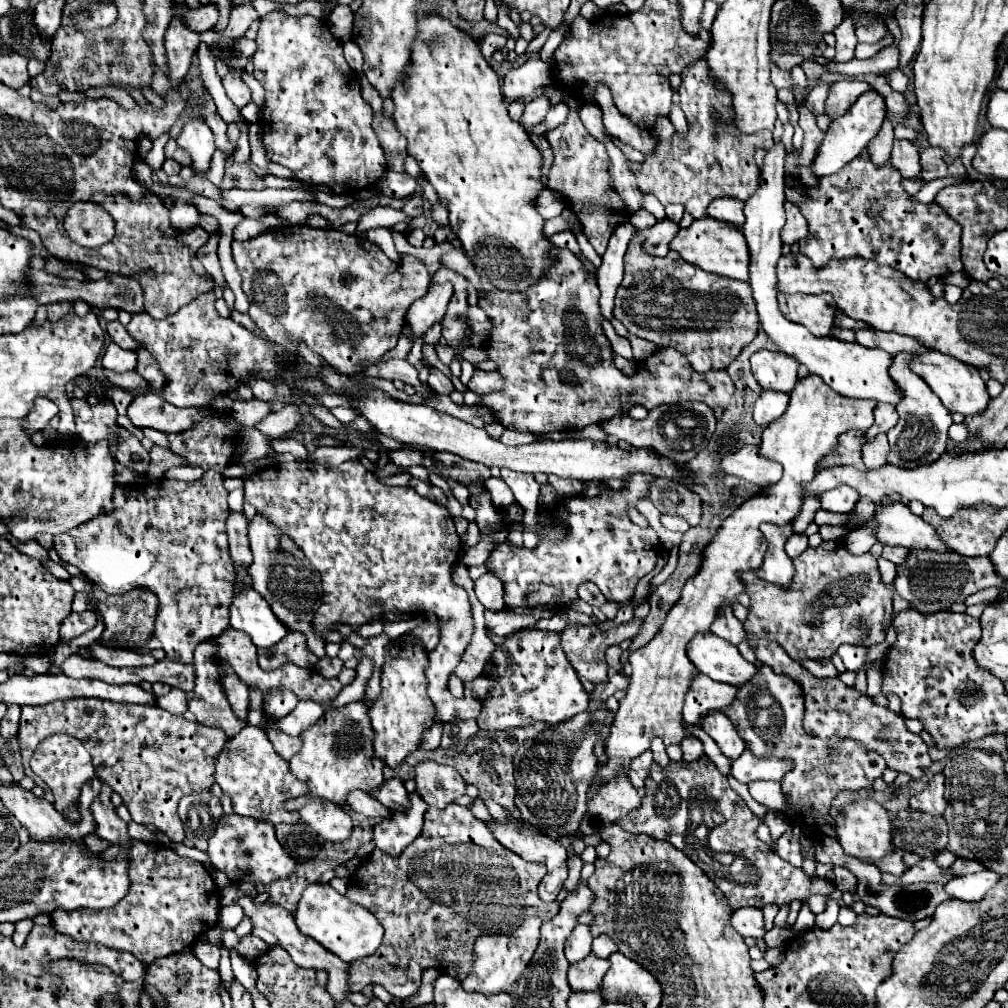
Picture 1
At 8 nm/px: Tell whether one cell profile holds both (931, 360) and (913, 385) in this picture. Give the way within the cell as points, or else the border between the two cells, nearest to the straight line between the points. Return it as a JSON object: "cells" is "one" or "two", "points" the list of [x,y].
{"cells":"two","points":[[913,354],[909,364],[910,369],[930,386],[930,389],[942,400],[944,407],[947,407],[948,411],[951,411],[952,414]]}

